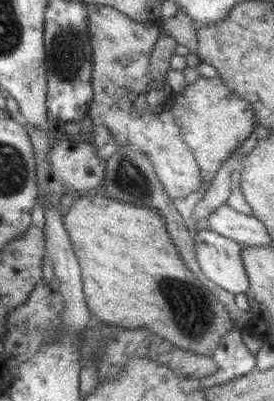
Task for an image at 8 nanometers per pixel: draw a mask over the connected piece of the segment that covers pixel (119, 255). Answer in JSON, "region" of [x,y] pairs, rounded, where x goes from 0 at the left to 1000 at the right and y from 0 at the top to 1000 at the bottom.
{"region":[[[358,479],[296,489],[270,504],[248,506],[255,509],[252,526],[241,539],[230,539],[230,549],[266,616],[266,628],[285,648],[299,688],[299,728],[307,733],[314,768],[328,783],[339,783],[372,805],[420,810],[445,820],[536,818],[544,828],[558,825],[569,835],[613,848],[661,873],[697,878],[712,885],[774,890],[785,865],[799,858],[814,835],[850,820],[850,798],[836,793],[836,778],[828,778],[821,763],[803,758],[799,748],[785,743],[785,736],[770,733],[770,723],[752,711],[734,708],[712,693],[712,686],[668,658],[624,591],[613,586],[609,564],[588,539],[544,516],[500,516],[420,496],[391,496],[383,489],[361,486]]]}

